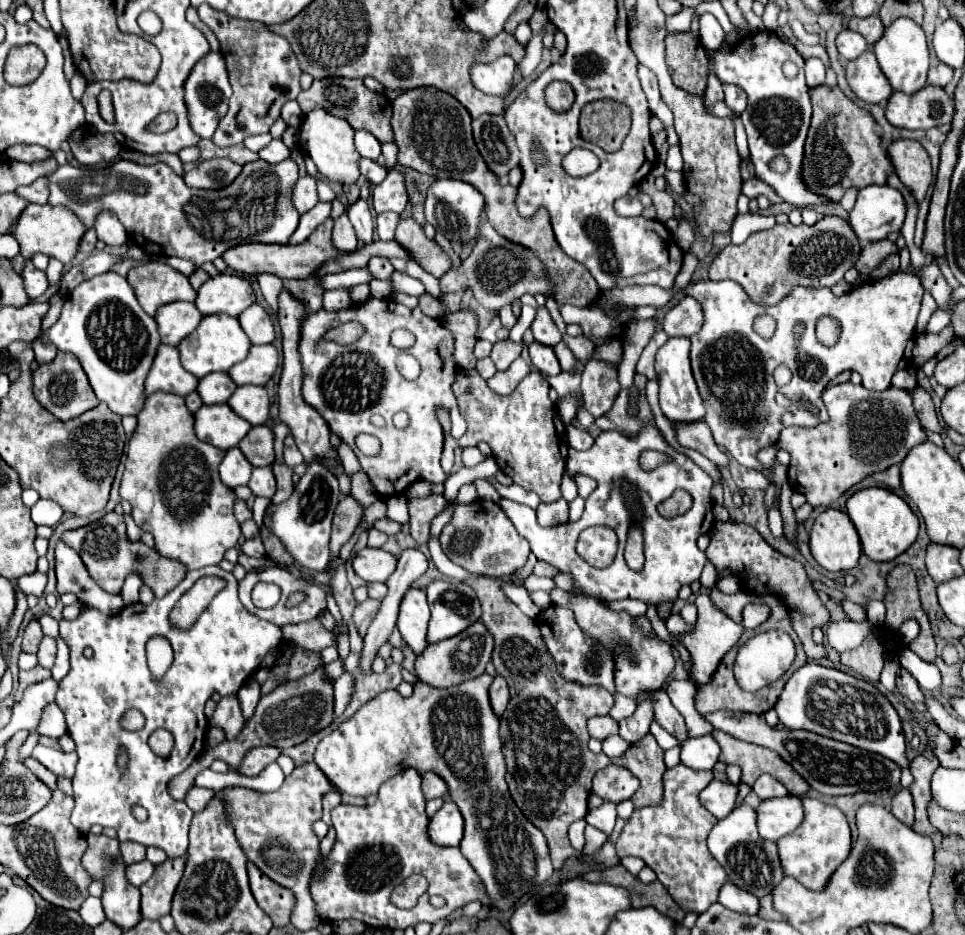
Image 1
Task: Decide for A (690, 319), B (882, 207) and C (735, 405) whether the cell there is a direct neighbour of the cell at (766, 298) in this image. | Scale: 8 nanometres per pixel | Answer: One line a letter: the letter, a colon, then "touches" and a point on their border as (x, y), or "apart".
A: apart
B: touches (854, 232)
C: touches (747, 293)

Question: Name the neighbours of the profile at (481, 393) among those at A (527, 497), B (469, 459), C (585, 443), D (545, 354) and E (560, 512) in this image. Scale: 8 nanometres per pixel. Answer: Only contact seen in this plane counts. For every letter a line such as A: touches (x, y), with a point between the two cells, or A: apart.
A: touches (528, 490)
B: touches (469, 446)
C: touches (566, 436)
D: touches (538, 370)
E: touches (550, 501)

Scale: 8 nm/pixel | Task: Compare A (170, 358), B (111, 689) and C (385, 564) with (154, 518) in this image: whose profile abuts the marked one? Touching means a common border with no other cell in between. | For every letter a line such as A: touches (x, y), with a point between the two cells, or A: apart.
A: touches (166, 392)
B: touches (202, 567)
C: apart

